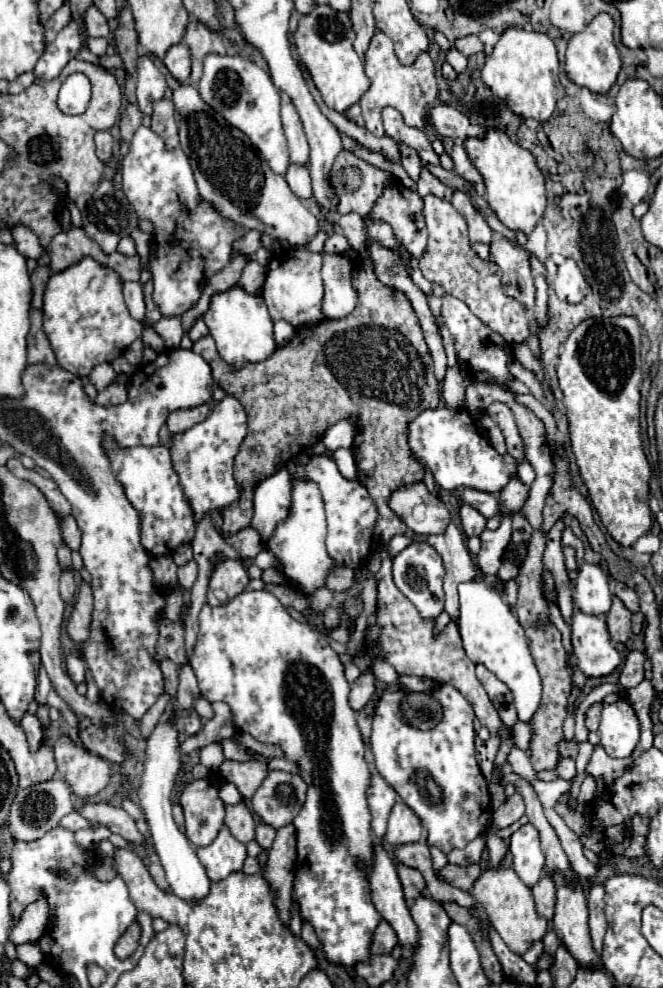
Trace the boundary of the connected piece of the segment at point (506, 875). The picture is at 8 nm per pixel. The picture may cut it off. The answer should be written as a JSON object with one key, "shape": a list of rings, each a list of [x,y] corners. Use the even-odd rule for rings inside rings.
{"shape":[[[498,867],[498,869],[484,871],[476,879],[476,883],[472,887],[472,895],[482,905],[482,909],[488,913],[490,923],[500,933],[500,937],[504,939],[504,943],[516,955],[524,955],[534,941],[540,941],[546,935],[548,921],[542,919],[542,917],[538,917],[530,889],[520,881],[520,877],[512,869]]]}

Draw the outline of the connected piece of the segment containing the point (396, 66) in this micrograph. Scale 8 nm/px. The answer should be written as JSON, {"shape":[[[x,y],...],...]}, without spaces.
{"shape":[[[376,31],[370,43],[370,49],[366,53],[366,75],[370,79],[370,89],[362,95],[360,107],[362,107],[362,117],[366,121],[366,129],[370,133],[374,133],[376,137],[384,137],[384,127],[382,127],[382,117],[380,117],[384,107],[394,107],[396,111],[400,111],[406,125],[414,129],[424,129],[426,109],[438,97],[434,63],[428,57],[428,53],[422,53],[422,57],[418,57],[414,65],[406,67],[394,55],[392,41],[382,31]]]}

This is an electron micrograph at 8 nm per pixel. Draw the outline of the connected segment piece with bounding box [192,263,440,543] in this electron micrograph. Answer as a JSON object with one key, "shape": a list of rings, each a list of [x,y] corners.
{"shape":[[[360,263],[358,273],[352,279],[352,285],[358,293],[358,303],[356,303],[356,309],[348,317],[322,319],[318,325],[300,327],[296,329],[294,337],[286,345],[280,345],[268,359],[260,363],[244,365],[240,371],[232,371],[230,365],[226,365],[218,357],[214,339],[210,335],[194,343],[192,351],[202,355],[204,361],[214,369],[212,379],[228,395],[236,397],[248,415],[248,433],[240,445],[240,451],[234,463],[234,477],[242,485],[242,497],[238,505],[230,505],[230,509],[222,511],[222,519],[224,519],[222,535],[238,533],[240,529],[250,525],[252,493],[258,481],[264,481],[266,477],[274,475],[278,469],[286,467],[288,461],[300,455],[302,449],[306,451],[308,447],[318,443],[322,435],[326,433],[326,429],[342,419],[354,419],[356,441],[354,441],[352,453],[354,453],[356,467],[358,467],[358,481],[368,489],[378,509],[378,519],[374,525],[376,539],[386,543],[394,535],[406,533],[406,525],[402,525],[402,521],[398,521],[398,517],[390,513],[390,507],[386,505],[386,497],[390,497],[390,489],[398,489],[398,485],[422,481],[424,465],[412,455],[412,449],[408,445],[408,425],[422,411],[438,407],[440,389],[432,371],[432,355],[430,351],[426,351],[426,341],[422,335],[420,321],[410,301],[406,299],[406,295],[394,287],[384,285],[376,277],[376,271],[370,263]]]}

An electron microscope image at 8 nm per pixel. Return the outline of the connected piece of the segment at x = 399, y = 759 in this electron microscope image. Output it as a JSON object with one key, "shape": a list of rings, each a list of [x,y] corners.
{"shape":[[[440,685],[432,693],[442,703],[444,717],[434,729],[418,731],[406,725],[398,713],[406,693],[404,689],[396,693],[384,691],[378,701],[369,741],[376,769],[420,817],[428,831],[428,845],[440,847],[444,853],[464,849],[490,827],[492,819],[488,781],[478,767],[474,751],[474,711],[454,687]]]}

